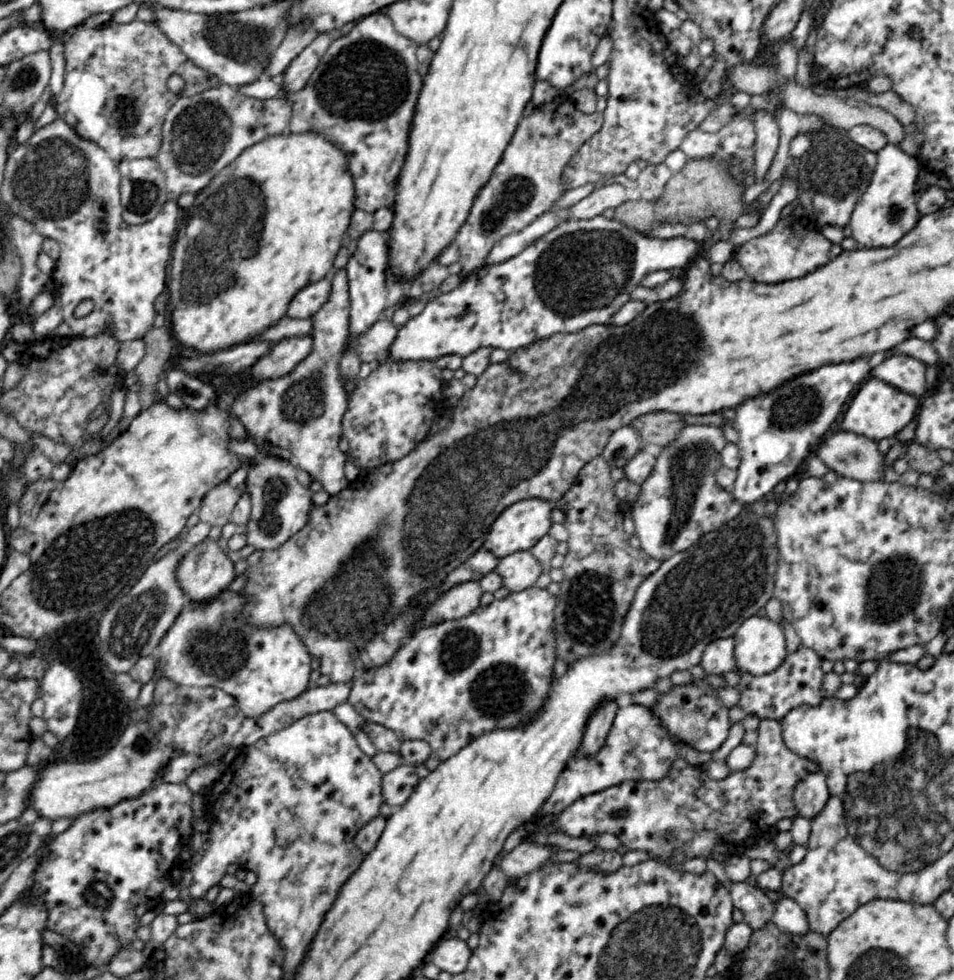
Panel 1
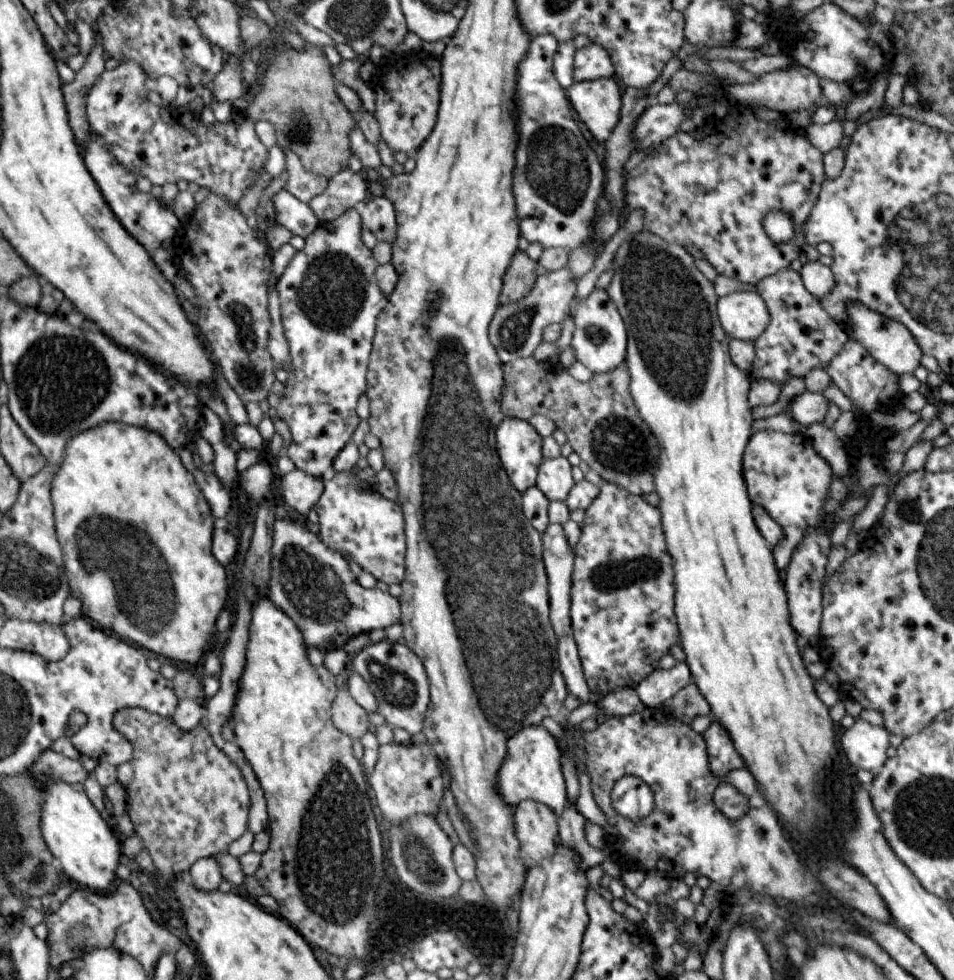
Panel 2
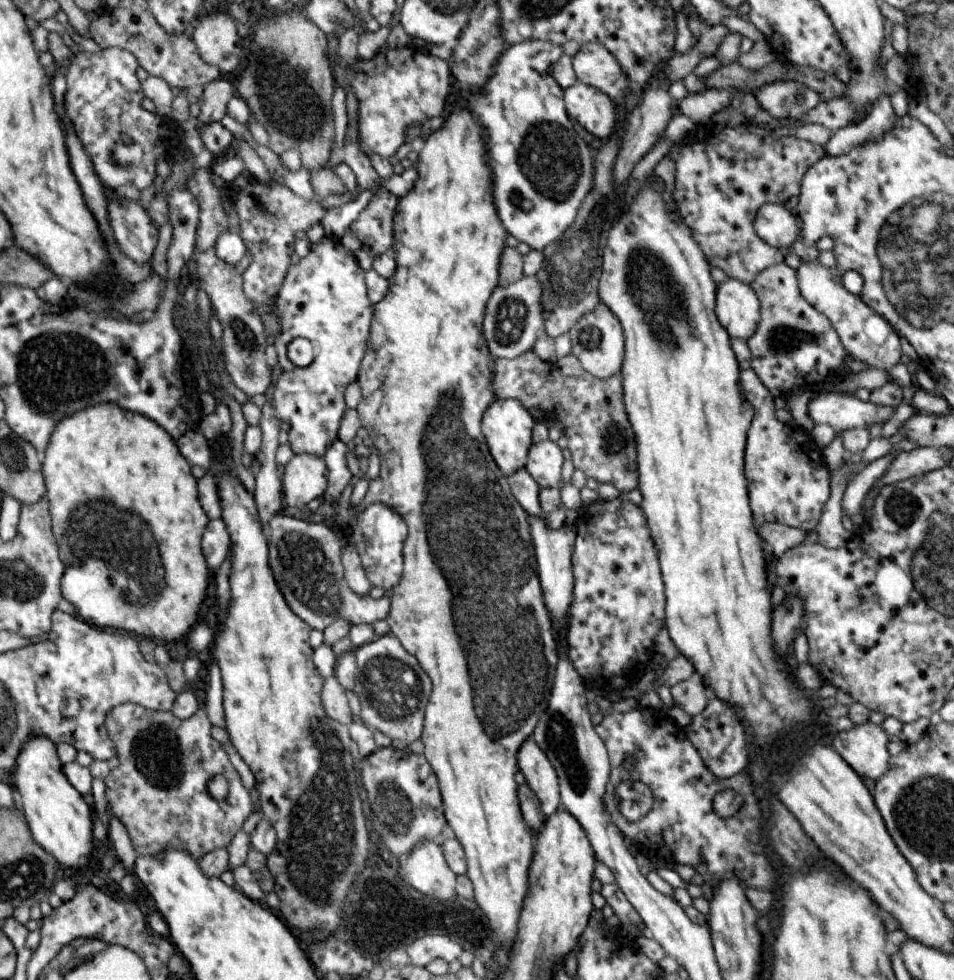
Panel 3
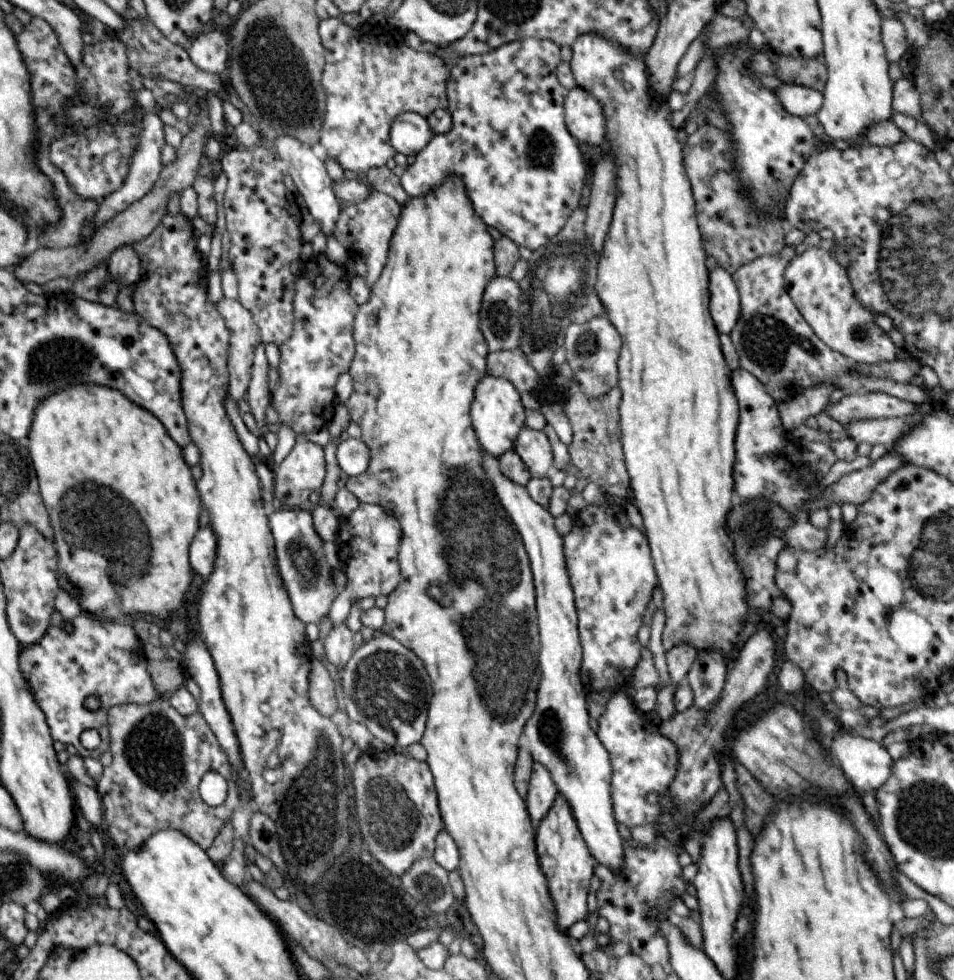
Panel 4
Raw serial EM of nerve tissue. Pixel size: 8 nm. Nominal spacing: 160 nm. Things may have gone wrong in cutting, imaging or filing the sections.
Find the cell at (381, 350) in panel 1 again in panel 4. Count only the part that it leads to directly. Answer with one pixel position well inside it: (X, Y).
(294, 480)

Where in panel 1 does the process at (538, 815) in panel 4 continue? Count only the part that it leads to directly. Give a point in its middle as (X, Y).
(210, 644)

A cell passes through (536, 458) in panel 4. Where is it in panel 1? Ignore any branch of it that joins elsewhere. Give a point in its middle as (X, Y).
(519, 572)

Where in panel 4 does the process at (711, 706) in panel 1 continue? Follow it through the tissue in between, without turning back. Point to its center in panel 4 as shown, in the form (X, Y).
(860, 406)

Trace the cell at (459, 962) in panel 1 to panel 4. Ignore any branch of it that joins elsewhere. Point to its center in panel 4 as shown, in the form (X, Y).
(867, 763)

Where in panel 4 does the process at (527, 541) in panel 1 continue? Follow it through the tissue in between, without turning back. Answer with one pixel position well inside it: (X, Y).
(498, 416)

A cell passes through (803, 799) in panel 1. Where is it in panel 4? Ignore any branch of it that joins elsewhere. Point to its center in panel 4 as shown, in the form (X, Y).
(822, 289)

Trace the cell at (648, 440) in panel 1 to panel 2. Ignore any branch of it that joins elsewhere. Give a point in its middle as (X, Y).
(522, 275)

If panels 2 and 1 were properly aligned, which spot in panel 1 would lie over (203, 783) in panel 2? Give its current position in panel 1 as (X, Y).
(88, 394)

